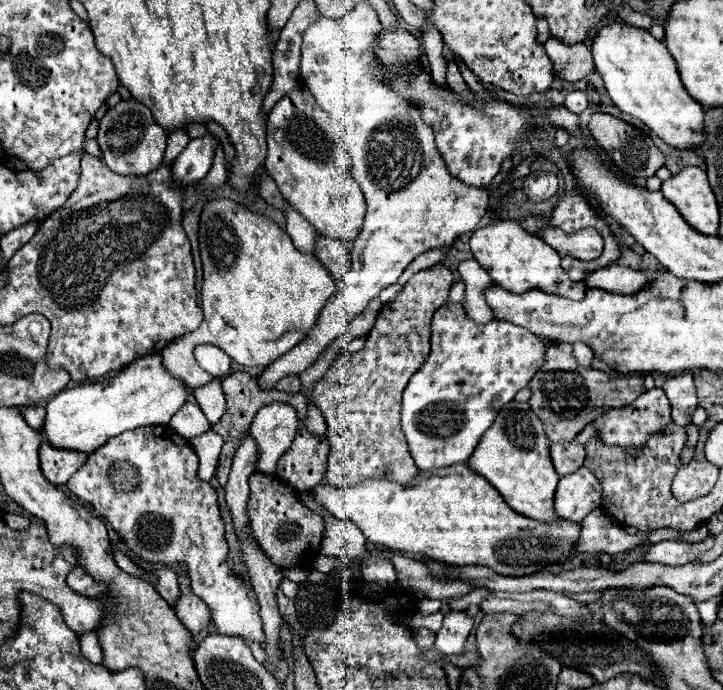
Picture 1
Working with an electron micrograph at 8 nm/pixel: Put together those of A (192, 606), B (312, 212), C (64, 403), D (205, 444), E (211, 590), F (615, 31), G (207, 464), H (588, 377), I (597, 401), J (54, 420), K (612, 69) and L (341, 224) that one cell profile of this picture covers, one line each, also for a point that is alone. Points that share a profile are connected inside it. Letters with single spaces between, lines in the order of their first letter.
A
B L
C J
D G
E
F K
H I

